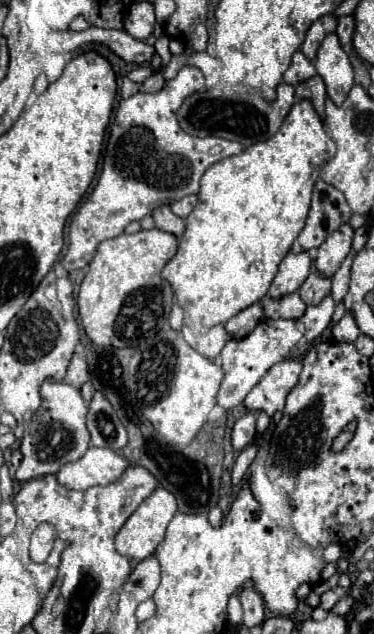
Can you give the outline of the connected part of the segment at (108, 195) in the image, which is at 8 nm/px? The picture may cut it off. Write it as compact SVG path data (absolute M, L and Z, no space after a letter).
M183 66L177 76L165 82L159 92L137 92L119 102L107 140L99 182L69 224L69 250L61 260L65 270L85 268L93 260L95 250L103 240L123 234L129 222L139 222L151 214L155 206L169 206L187 194L197 194L199 180L209 166L243 150L239 142L223 140L217 136L197 138L179 128L175 116L177 108L185 102L187 96L203 90L203 72L195 66Z

